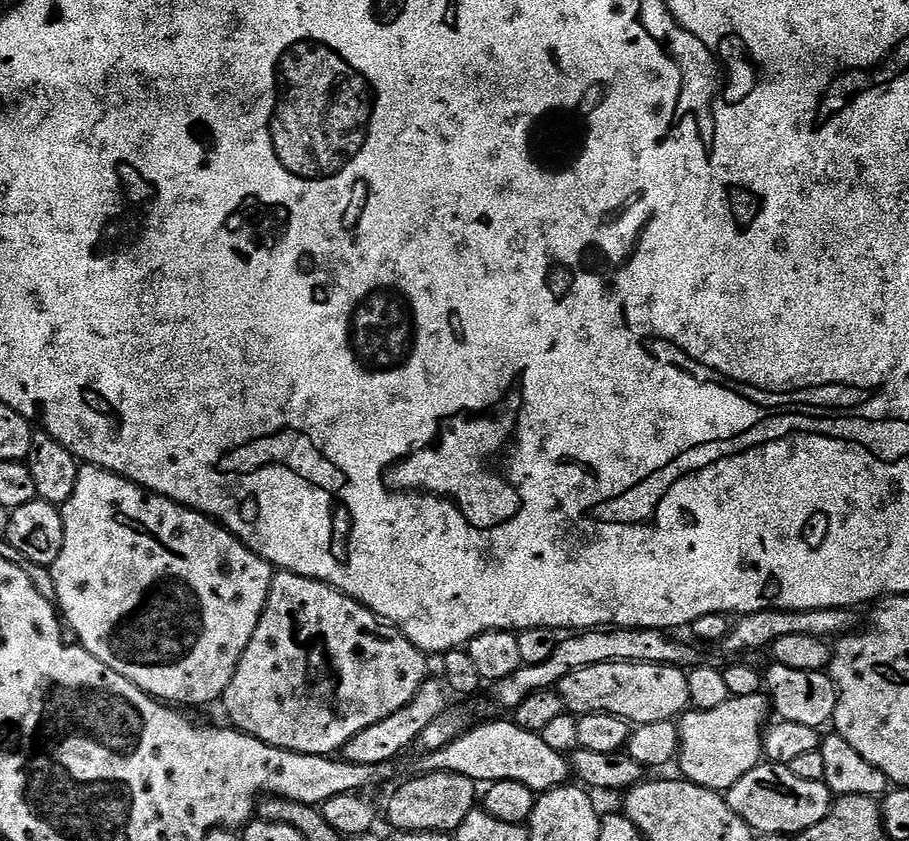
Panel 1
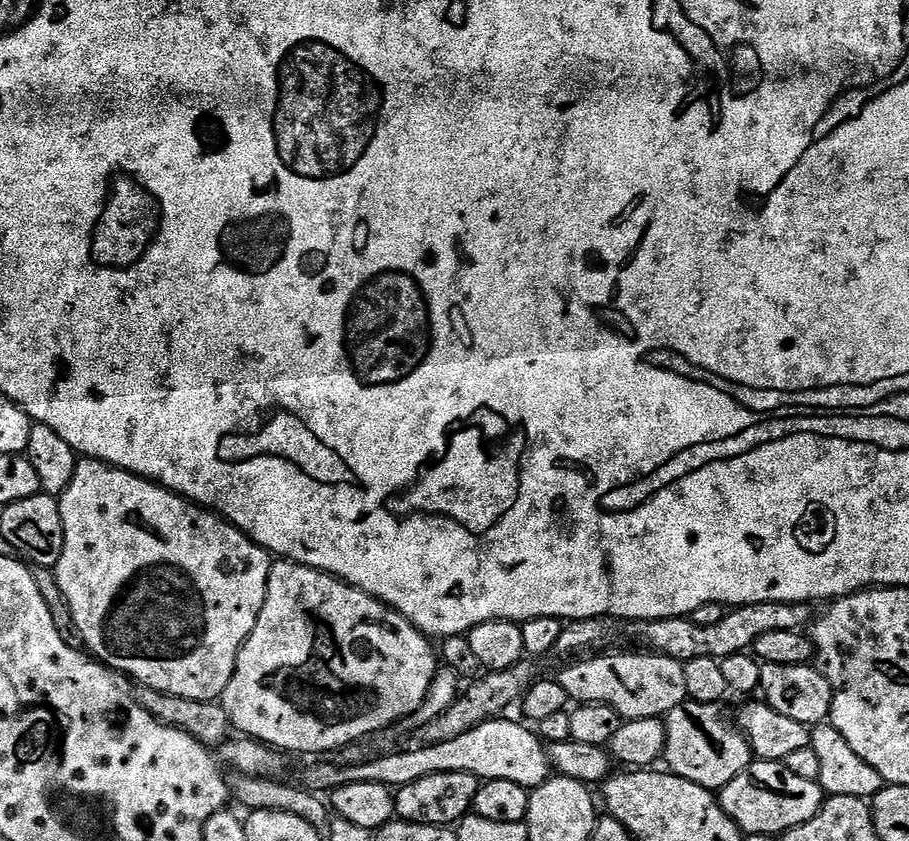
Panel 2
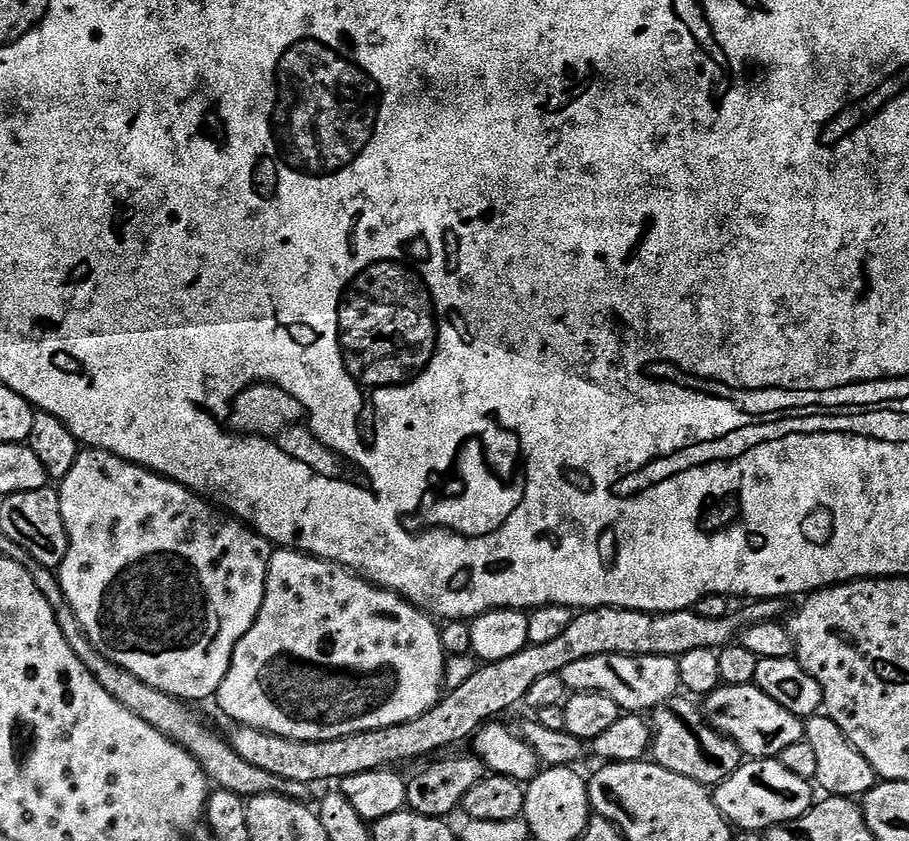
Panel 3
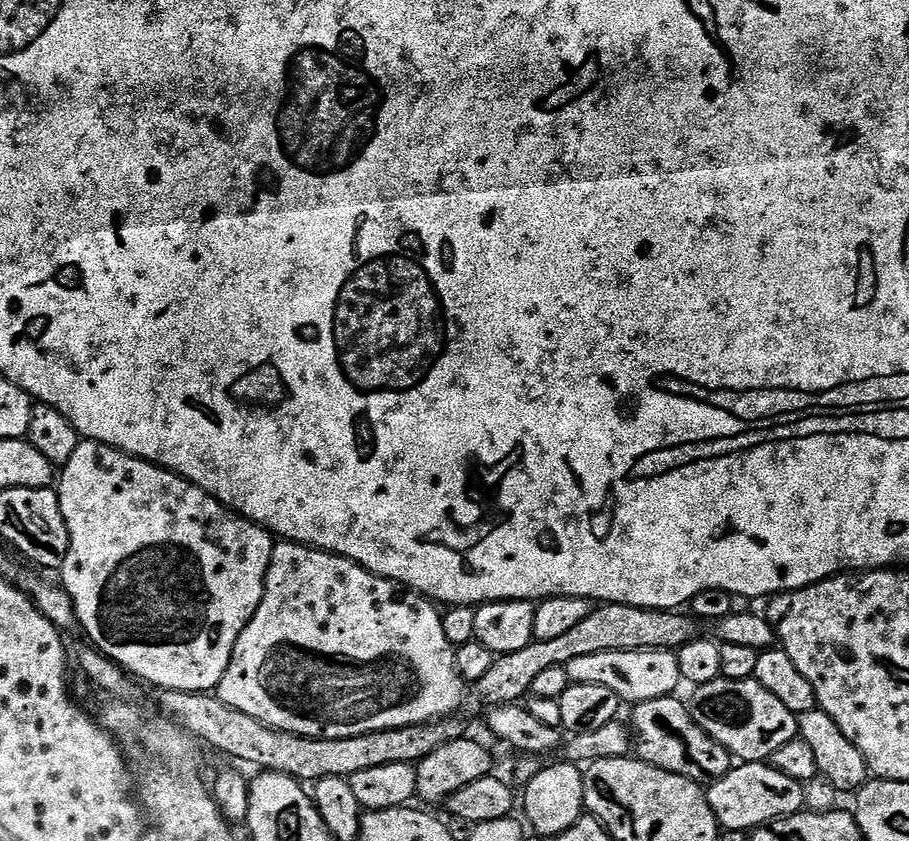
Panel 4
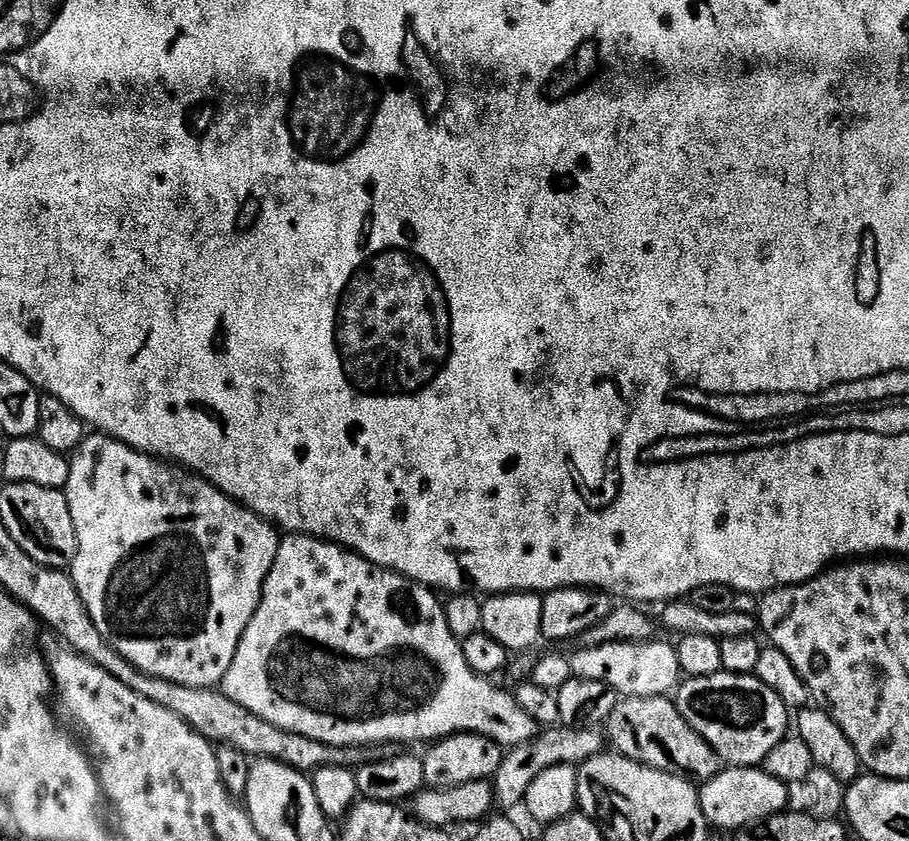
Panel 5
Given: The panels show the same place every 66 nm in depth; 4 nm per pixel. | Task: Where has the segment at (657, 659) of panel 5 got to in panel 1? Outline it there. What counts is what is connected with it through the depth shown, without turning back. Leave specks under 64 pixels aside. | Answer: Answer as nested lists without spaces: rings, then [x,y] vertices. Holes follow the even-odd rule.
[[[610,662],[586,666],[566,674],[558,685],[565,709],[579,718],[590,714],[610,714],[635,726],[650,722],[675,721],[689,707],[688,677],[685,669],[669,664],[631,664]]]

